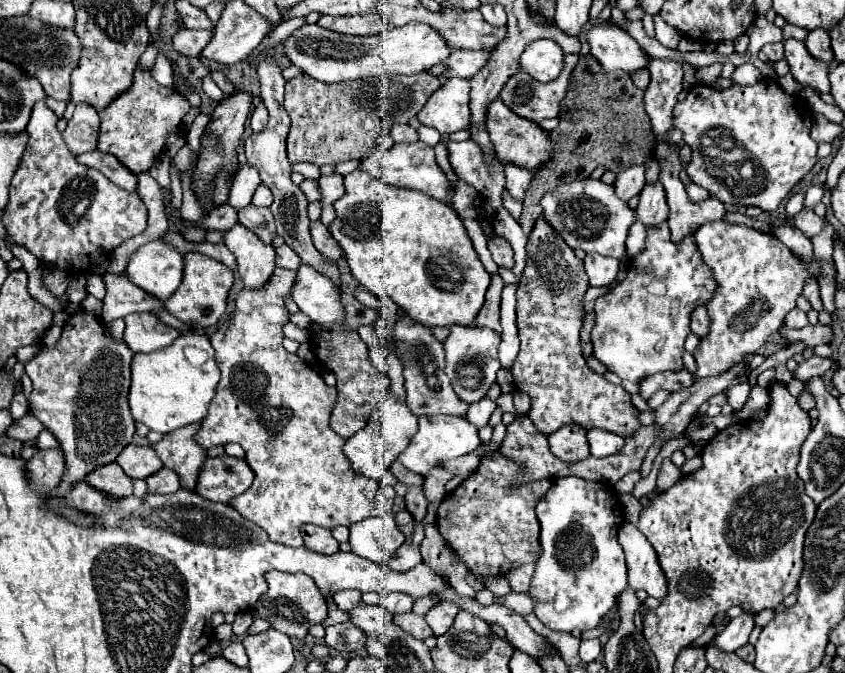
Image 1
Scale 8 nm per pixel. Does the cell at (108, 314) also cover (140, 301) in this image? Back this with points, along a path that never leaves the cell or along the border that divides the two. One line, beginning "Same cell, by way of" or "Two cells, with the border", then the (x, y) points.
Same cell, by way of (126, 307)

